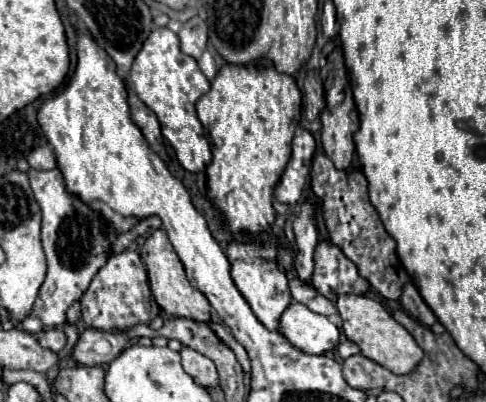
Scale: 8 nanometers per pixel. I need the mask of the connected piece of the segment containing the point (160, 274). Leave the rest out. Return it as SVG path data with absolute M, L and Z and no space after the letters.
M163 228L159 230L153 230L143 248L145 252L141 252L141 258L147 266L147 274L149 274L149 286L151 286L151 292L157 300L157 304L163 308L163 312L171 314L171 316L183 316L183 318L191 318L191 320L197 320L197 322L207 322L209 320L209 310L211 310L211 304L209 300L203 296L203 292L199 292L197 288L193 288L185 276L185 268L177 256L177 252L173 250L169 238L167 238L167 232Z

